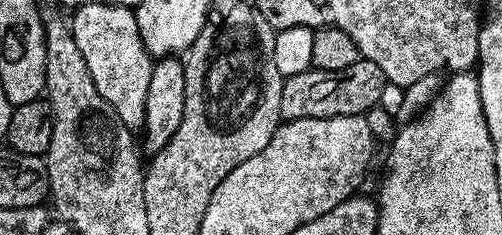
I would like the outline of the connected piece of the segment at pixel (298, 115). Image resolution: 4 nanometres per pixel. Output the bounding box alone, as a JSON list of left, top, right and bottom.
[279,59,386,120]

